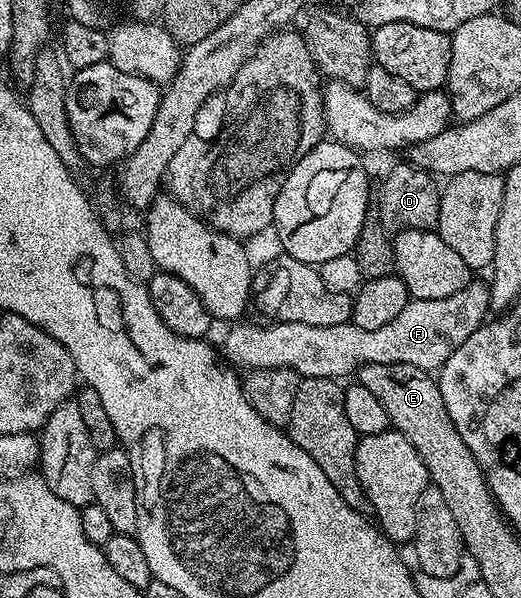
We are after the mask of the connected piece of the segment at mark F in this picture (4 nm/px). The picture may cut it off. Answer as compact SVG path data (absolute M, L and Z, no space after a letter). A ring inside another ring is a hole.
M471 281L466 284L464 289L460 289L460 293L452 293L452 297L440 297L440 301L424 301L423 299L411 299L404 309L400 309L399 315L392 321L388 321L388 325L380 325L380 329L372 329L365 331L354 324L353 321L344 325L332 325L331 327L321 327L320 325L300 325L299 323L272 323L269 325L258 325L262 327L238 327L242 325L234 325L230 332L226 335L226 355L235 363L233 366L246 367L245 369L257 369L259 367L290 367L302 379L333 379L335 381L345 380L345 375L353 376L359 367L366 363L403 363L404 365L416 365L420 369L433 372L435 369L441 368L444 361L448 361L448 357L452 357L452 353L456 349L460 349L460 345L464 345L464 341L468 341L468 337L472 337L472 333L476 333L476 329L487 322L488 312L490 311L490 289L485 282L477 283Z

